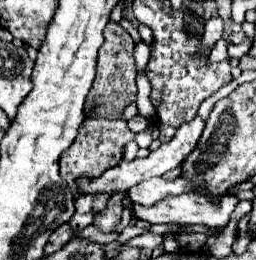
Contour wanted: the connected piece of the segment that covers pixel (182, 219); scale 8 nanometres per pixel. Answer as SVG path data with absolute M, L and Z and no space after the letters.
M183 193L183 195L167 195L155 205L139 205L133 203L133 217L139 221L155 223L177 223L177 225L207 225L215 229L223 229L229 223L229 217L239 199L235 195L225 195L217 205L209 201L205 195Z

